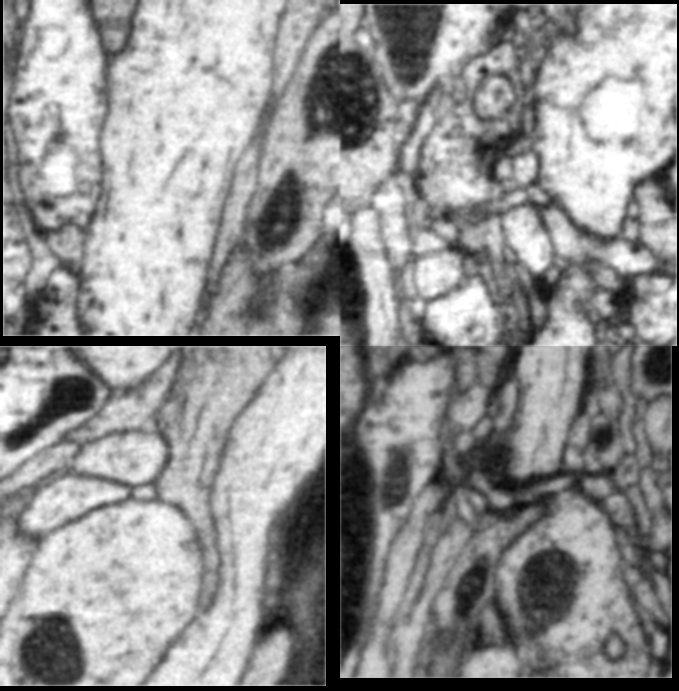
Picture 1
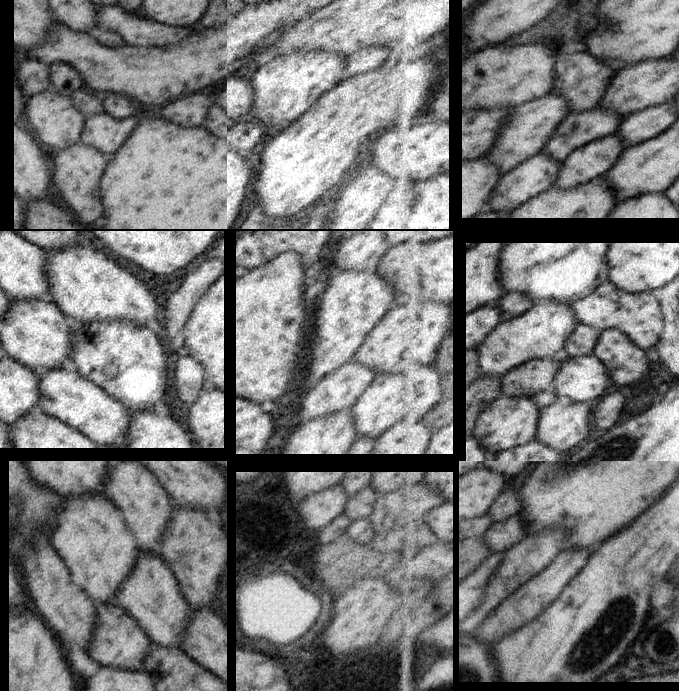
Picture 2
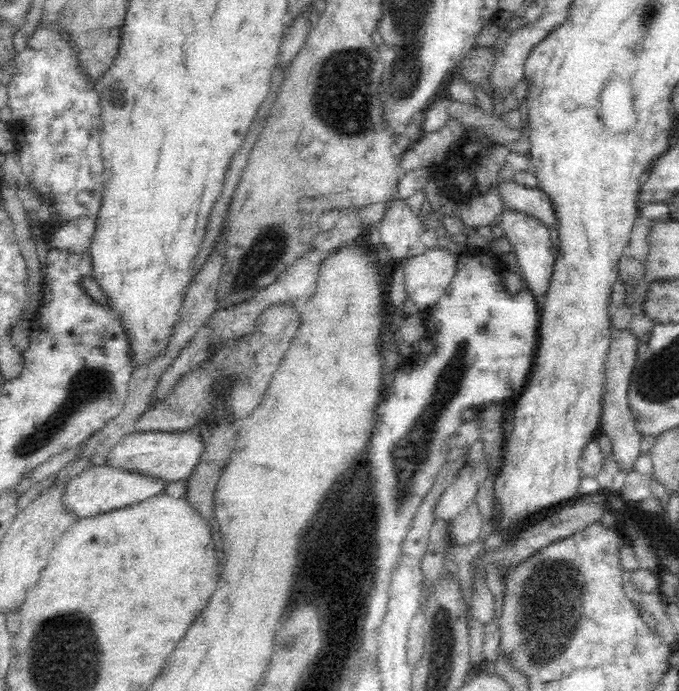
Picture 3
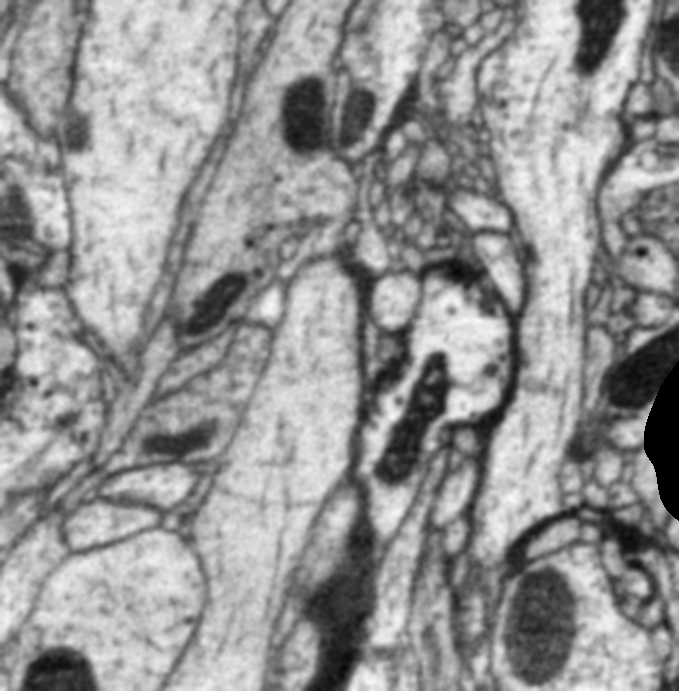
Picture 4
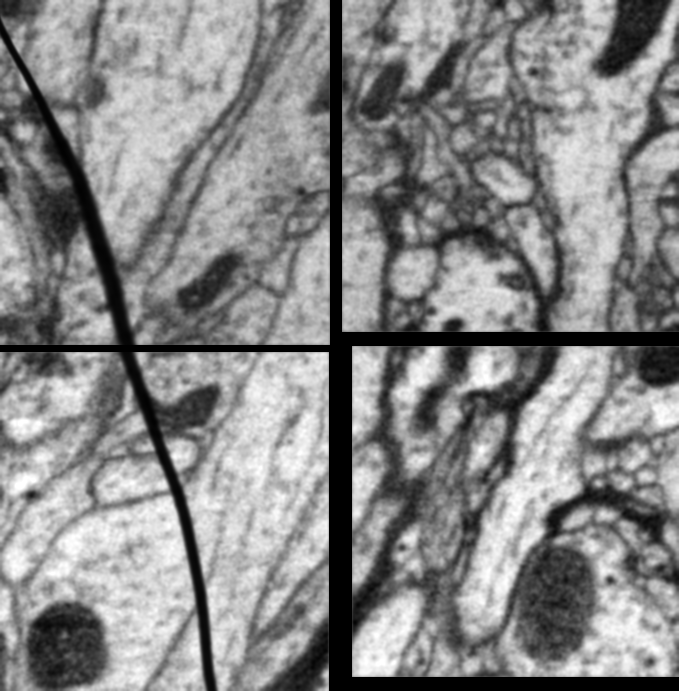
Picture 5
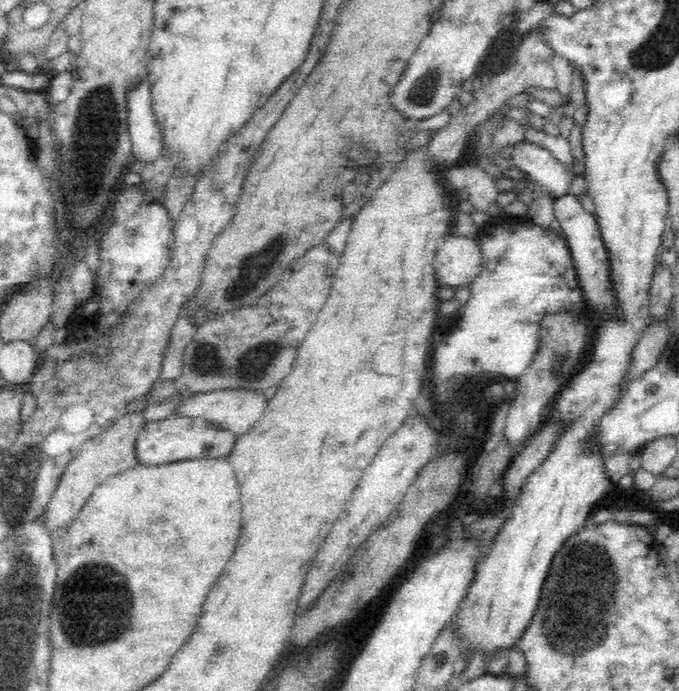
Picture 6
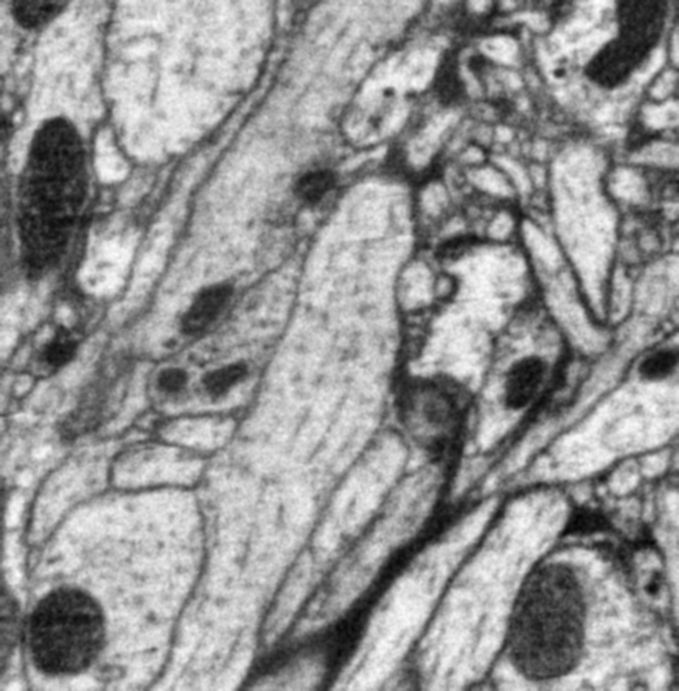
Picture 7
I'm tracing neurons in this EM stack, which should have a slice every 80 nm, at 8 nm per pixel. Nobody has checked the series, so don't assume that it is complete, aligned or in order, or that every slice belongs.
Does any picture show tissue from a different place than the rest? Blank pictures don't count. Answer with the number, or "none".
2

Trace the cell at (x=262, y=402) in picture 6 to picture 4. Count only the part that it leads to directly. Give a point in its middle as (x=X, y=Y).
(x=166, y=484)

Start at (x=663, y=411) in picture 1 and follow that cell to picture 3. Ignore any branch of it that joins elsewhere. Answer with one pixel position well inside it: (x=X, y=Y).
(x=673, y=456)

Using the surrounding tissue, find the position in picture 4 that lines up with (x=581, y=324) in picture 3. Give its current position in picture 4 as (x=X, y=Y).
(x=554, y=335)

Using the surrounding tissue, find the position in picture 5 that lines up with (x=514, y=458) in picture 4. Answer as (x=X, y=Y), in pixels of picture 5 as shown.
(x=539, y=432)

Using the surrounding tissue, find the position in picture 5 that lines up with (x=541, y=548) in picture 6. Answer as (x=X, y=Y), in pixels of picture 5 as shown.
(x=514, y=558)

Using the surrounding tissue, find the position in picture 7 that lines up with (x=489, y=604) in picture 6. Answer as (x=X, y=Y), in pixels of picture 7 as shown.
(x=459, y=627)

